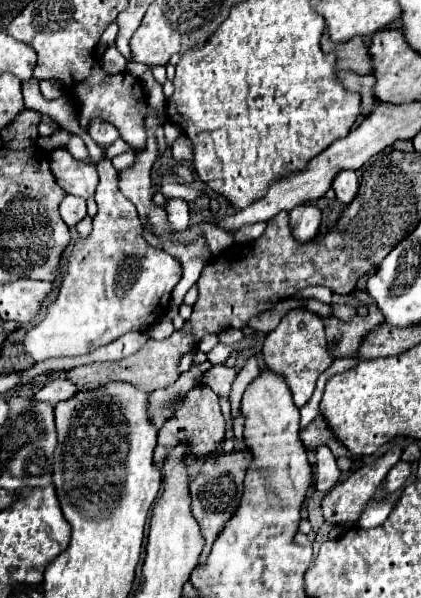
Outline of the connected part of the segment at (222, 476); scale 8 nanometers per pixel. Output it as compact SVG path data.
M251 452L219 454L219 456L213 456L213 458L207 458L201 472L191 482L191 488L189 488L191 490L191 514L199 522L201 534L205 538L205 548L201 552L199 566L203 566L207 562L213 540L219 536L219 532L225 528L227 520L231 520L235 510L239 508L239 498L243 494L243 480L245 480L245 474L247 474L247 468L251 466L251 462L253 462Z

